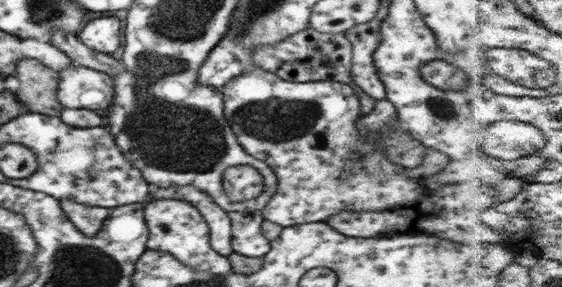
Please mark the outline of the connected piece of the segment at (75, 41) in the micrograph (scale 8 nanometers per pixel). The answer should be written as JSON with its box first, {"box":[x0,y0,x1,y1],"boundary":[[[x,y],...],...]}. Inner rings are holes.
{"box":[49,29,123,77],"boundary":[[[62,29],[54,31],[49,36],[49,42],[58,50],[64,51],[64,54],[73,60],[74,65],[87,66],[105,72],[111,77],[123,71],[123,64],[120,60],[114,59],[110,54],[88,48],[76,36],[64,33]]]}

